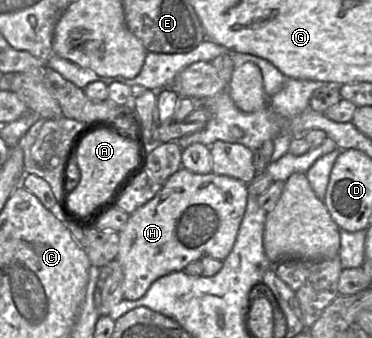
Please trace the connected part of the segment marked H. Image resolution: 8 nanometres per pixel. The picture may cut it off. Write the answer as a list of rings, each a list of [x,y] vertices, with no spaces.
[[[180,168],[177,172],[171,175],[163,184],[161,190],[146,204],[139,207],[136,211],[129,215],[125,226],[119,231],[119,248],[116,260],[120,264],[123,271],[123,295],[127,300],[138,300],[145,295],[150,285],[160,277],[168,275],[172,272],[183,271],[184,268],[191,262],[200,260],[203,257],[211,257],[217,260],[225,259],[233,248],[238,230],[243,219],[247,206],[248,190],[247,185],[240,180],[229,176],[217,175],[215,173],[197,174],[188,171],[185,168]]]

